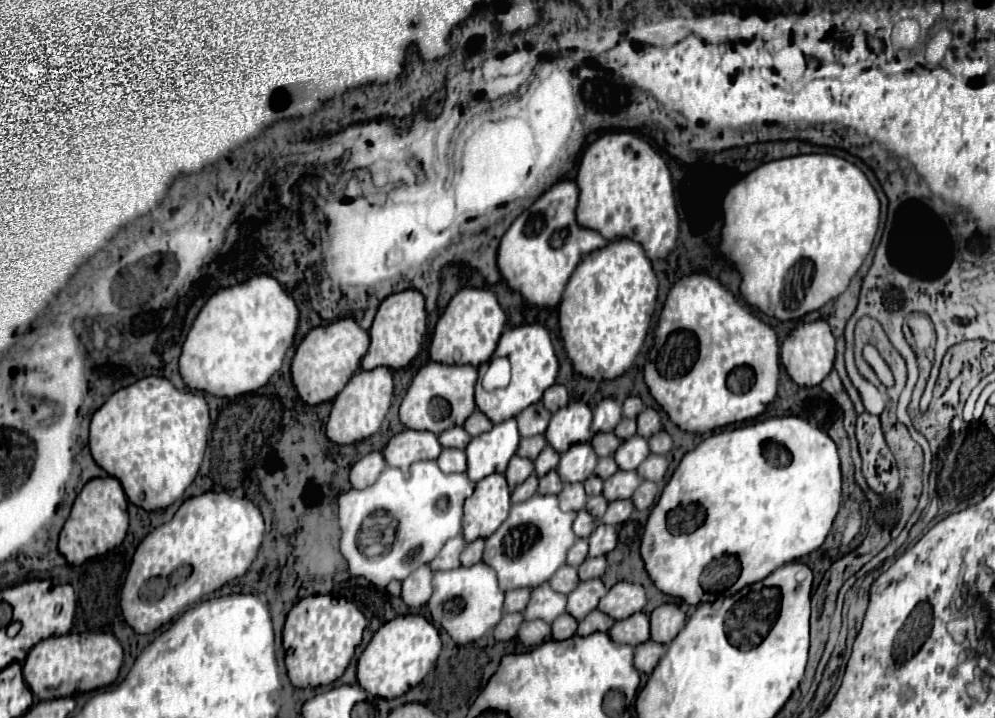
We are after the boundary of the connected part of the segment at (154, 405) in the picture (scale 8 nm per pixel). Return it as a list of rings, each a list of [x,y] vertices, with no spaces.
[[[147,376],[127,388],[117,390],[91,418],[89,448],[95,462],[113,478],[117,478],[131,504],[151,512],[165,510],[183,496],[195,480],[208,443],[211,420],[203,394],[177,390],[167,378]]]

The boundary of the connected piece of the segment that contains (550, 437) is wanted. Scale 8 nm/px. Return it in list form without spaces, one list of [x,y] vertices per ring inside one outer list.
[[[569,402],[565,408],[559,408],[559,412],[551,416],[545,438],[559,454],[567,452],[573,444],[589,442],[593,438],[589,406],[583,402]]]

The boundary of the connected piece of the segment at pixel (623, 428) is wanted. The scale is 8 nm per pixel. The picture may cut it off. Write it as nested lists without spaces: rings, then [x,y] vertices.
[[[623,418],[615,428],[615,436],[619,436],[621,440],[627,440],[635,434],[637,434],[637,422],[633,418]]]

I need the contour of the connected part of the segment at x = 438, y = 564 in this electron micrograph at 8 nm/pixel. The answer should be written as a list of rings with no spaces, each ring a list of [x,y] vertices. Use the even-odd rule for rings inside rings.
[[[455,536],[451,540],[445,542],[445,546],[441,548],[441,552],[429,562],[431,570],[453,570],[453,568],[459,568],[459,554],[463,552],[465,548],[465,540],[463,536]]]

